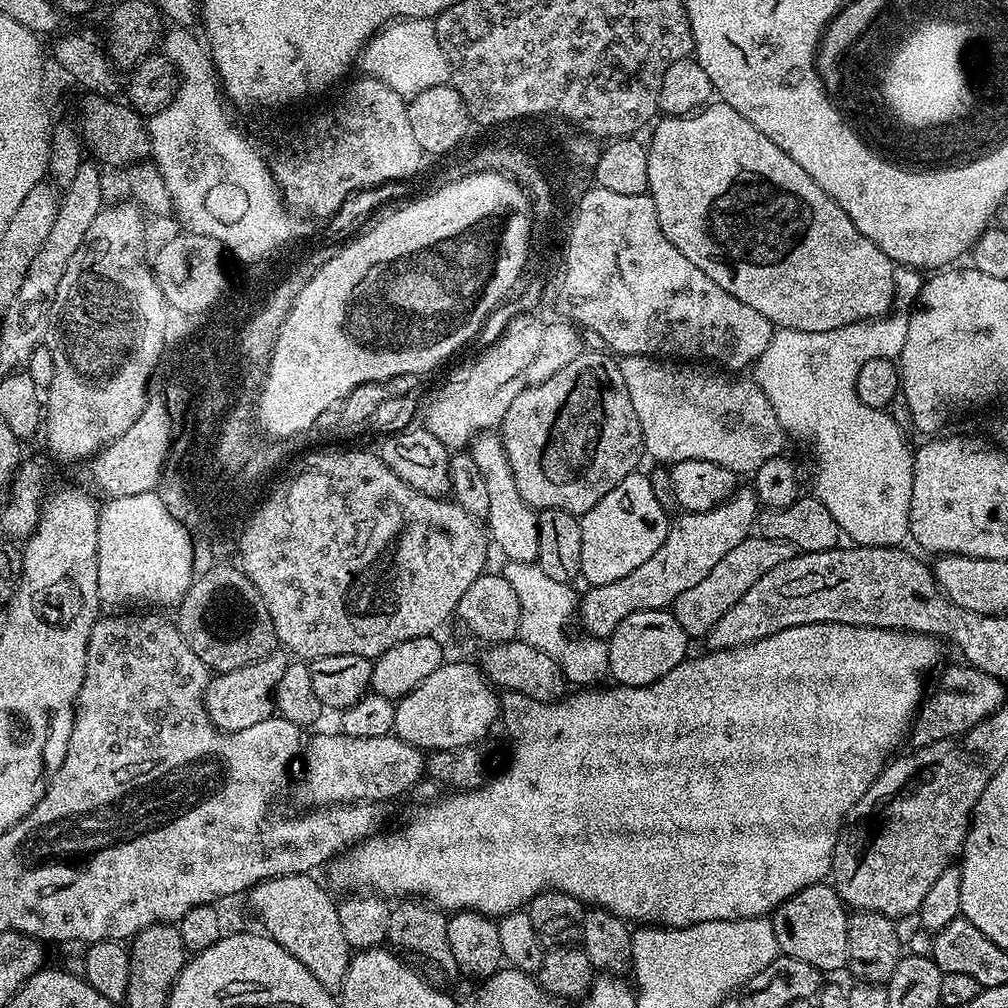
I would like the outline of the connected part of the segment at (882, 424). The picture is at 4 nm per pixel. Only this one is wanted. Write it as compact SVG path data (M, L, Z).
M896 310L887 316L859 320L857 324L838 330L799 332L781 328L773 331L770 346L766 346L754 365L754 381L770 400L787 435L805 440L816 451L816 499L830 510L830 518L834 518L841 533L861 548L894 548L909 539L913 449L908 449L904 441L905 429L894 422L891 411L866 406L856 393L858 370L862 370L870 358L899 357L902 346L906 346L907 325L907 315Z

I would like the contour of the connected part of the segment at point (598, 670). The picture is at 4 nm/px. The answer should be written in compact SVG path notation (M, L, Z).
M507 561L500 574L514 587L520 606L519 630L517 637L524 644L534 646L549 654L560 665L565 681L578 688L588 688L603 683L609 672L609 646L601 637L581 636L572 638L566 635L566 624L578 608L578 594L566 583L547 577L537 563Z

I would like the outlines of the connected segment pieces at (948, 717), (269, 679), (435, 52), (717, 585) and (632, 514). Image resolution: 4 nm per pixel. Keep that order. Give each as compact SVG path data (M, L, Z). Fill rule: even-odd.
M952 664L944 669L937 680L936 690L921 701L915 724L911 725L908 731L911 749L928 746L950 736L961 736L963 732L978 726L978 722L986 720L1005 704L1005 681L977 668L960 664ZM948 684L952 684L952 696L948 696Z
M277 650L266 658L250 662L238 670L213 675L204 691L204 709L208 711L213 726L224 732L237 732L246 730L246 726L254 726L273 715L274 693L282 674L286 674L288 663L290 663L289 653Z
M393 20L364 47L358 64L364 67L367 75L386 82L390 90L405 98L422 94L422 90L430 90L430 86L442 86L452 79L450 62L446 62L446 54L442 54L442 46L438 46L432 20Z
M759 534L747 536L715 564L714 570L710 570L702 582L697 582L695 586L690 586L690 590L678 594L670 606L678 618L678 626L682 626L690 638L707 637L714 622L718 622L718 618L722 618L722 614L726 614L726 610L730 610L730 606L734 606L734 602L738 602L738 598L742 598L742 594L746 594L746 590L750 590L750 586L754 586L762 574L766 574L766 570L774 570L774 566L786 562L792 555L794 549L786 542L762 538Z
M643 471L630 473L598 506L594 506L579 517L582 530L582 562L580 576L588 579L589 585L595 586L606 582L618 582L618 578L626 578L630 570L638 570L650 554L662 546L668 533L669 513L654 498L654 490L650 490L650 482Z

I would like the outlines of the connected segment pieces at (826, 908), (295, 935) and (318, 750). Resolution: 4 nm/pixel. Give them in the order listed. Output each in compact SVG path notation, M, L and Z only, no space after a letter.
M821 882L798 890L782 901L771 913L774 938L780 952L790 958L802 958L810 962L822 974L847 969L848 966L848 918L850 912L831 883Z
M311 875L279 876L261 884L255 884L247 893L246 899L254 911L260 912L260 920L264 923L263 931L278 942L322 986L329 990L339 989L346 978L348 964L352 960L354 950L346 942L346 934L342 934L342 922L338 922L338 904L332 896Z
M339 731L324 732L302 748L304 769L300 777L295 777L296 796L304 806L327 806L329 804L363 804L365 802L381 802L392 800L403 792L408 792L420 779L426 776L426 753L423 748L415 748L399 740L395 734L382 738L354 738L345 736Z

